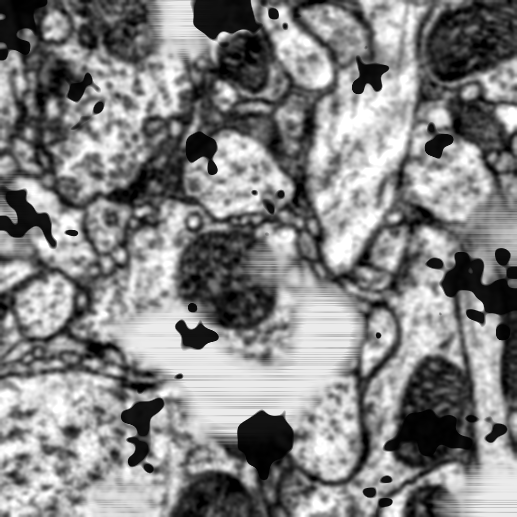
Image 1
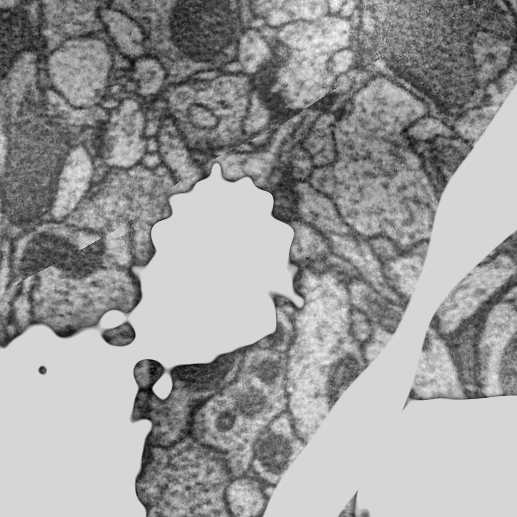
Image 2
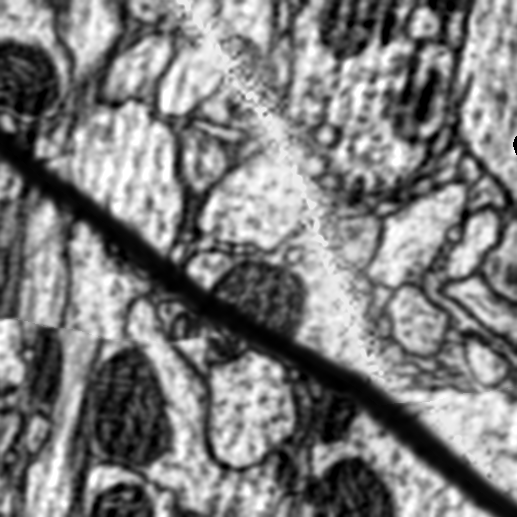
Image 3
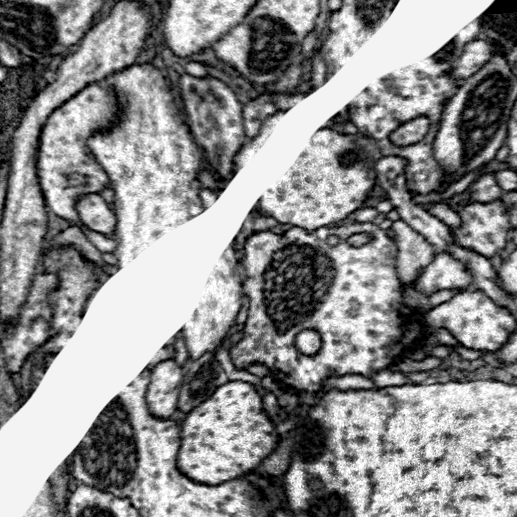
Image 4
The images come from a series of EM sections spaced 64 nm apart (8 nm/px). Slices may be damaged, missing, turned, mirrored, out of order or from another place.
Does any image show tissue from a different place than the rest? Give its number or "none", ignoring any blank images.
2

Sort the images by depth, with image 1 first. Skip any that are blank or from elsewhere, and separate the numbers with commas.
1, 3, 4

